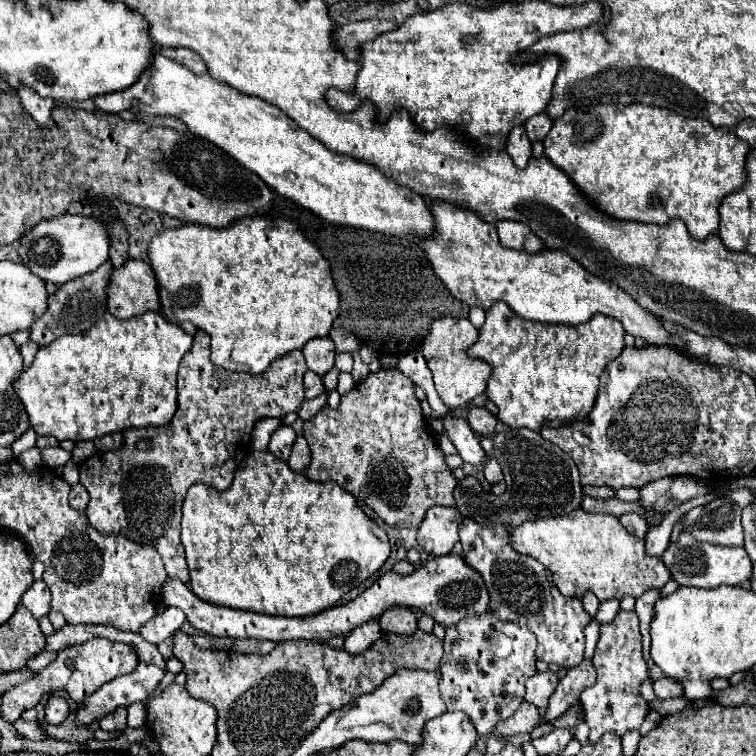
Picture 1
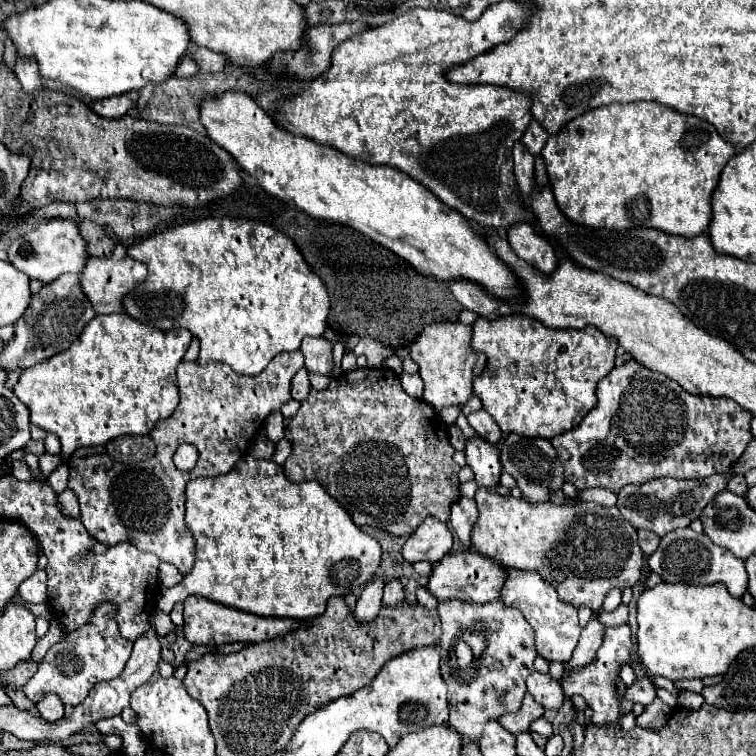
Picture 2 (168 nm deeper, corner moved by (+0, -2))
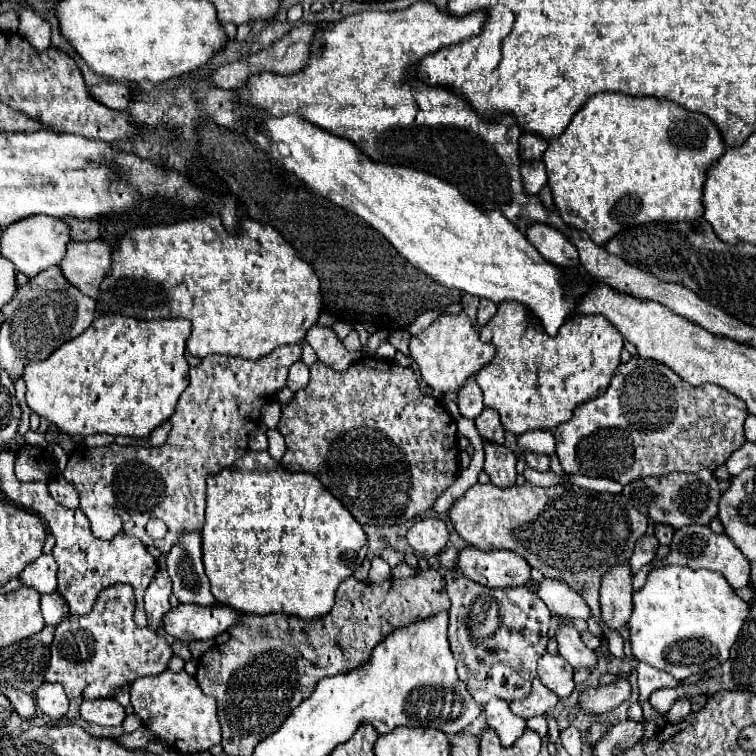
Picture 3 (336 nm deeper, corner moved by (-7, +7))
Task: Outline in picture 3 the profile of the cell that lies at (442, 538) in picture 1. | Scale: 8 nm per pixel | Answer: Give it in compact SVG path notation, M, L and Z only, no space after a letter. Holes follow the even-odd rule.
M424 518L408 530L406 538L420 556L436 556L448 542L448 528L438 518Z

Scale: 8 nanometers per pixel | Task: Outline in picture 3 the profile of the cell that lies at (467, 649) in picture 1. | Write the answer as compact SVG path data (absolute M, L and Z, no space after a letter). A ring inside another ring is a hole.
M450 568L444 580L452 602L448 626L450 648L458 662L458 674L468 684L468 690L476 702L486 704L494 696L506 698L508 702L526 698L530 694L532 680L536 678L536 660L546 652L548 646L552 614L546 604L528 586L492 590L472 582L470 578L464 578L464 574L460 574L456 568ZM472 606L496 606L498 628L490 636L474 636L474 628L470 626Z

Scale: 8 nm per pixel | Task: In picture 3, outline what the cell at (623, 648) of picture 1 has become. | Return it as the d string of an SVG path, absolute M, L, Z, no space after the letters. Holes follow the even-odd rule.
M558 616L558 628L556 628L556 640L558 640L558 652L564 656L572 668L592 668L596 664L596 654L584 646L580 640L578 630L570 624L570 618Z

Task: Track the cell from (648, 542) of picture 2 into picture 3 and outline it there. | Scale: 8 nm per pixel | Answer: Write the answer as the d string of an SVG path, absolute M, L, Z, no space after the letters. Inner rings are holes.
M656 524L654 534L656 534L656 538L660 540L660 544L670 544L672 534L674 534L674 528L672 528L672 526L664 526L664 524Z

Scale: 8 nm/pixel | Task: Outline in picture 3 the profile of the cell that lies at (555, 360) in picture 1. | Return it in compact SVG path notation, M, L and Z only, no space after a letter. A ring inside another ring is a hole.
M500 302L492 320L480 328L480 340L496 346L496 356L476 374L476 382L484 392L484 406L496 410L504 430L516 436L528 430L556 430L558 424L570 420L578 404L602 396L620 364L620 352L624 346L622 334L600 314L578 314L568 318L556 336L548 336L530 320L528 310L518 302Z

